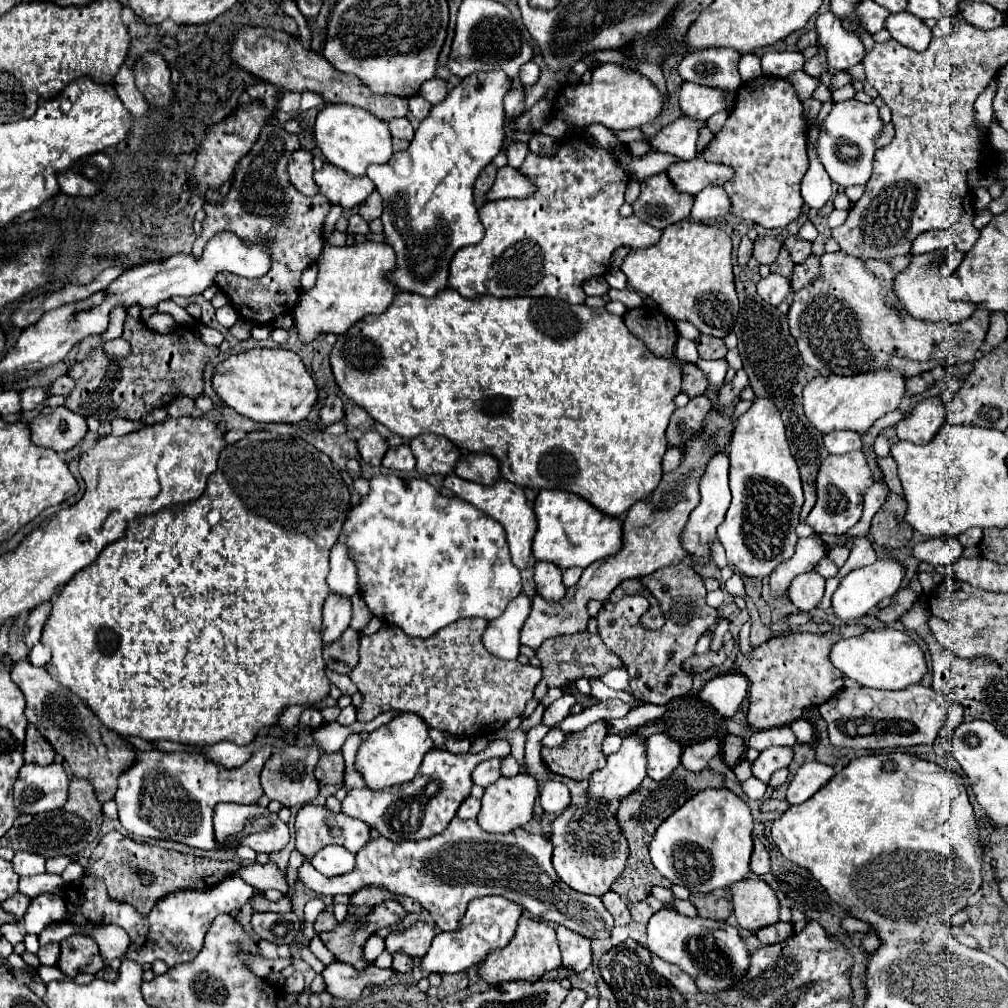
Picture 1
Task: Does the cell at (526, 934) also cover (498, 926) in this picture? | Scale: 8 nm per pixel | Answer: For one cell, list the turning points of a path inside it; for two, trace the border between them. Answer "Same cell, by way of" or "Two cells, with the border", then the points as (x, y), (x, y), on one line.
Two cells, with the border (477, 966), (478, 962), (488, 955), (488, 952), (498, 948), (505, 948), (510, 943), (510, 940), (516, 933), (519, 919), (523, 915)

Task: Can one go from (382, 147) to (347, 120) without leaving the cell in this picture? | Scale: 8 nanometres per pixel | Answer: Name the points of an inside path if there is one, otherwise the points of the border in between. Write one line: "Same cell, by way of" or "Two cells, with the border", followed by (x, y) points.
Same cell, by way of (364, 134)

